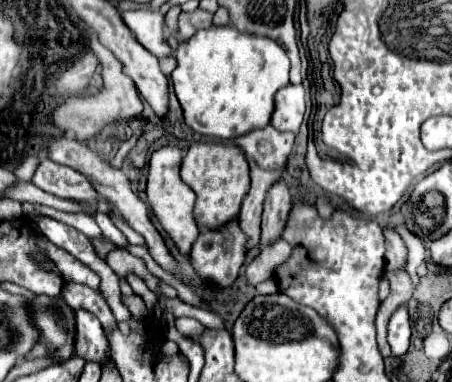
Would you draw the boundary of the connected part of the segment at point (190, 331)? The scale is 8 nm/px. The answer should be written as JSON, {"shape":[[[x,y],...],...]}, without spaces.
{"shape":[[[182,317],[182,319],[176,319],[176,329],[186,337],[186,339],[192,339],[196,335],[204,335],[206,333],[206,327],[196,321],[196,319],[190,319],[190,317]]]}

